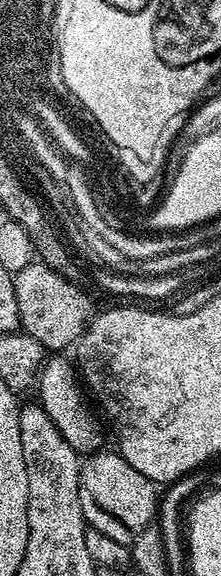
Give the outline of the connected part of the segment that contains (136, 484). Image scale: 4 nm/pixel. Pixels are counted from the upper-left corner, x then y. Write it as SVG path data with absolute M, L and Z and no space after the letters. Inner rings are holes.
M100 448L94 453L88 453L82 459L79 468L79 495L81 496L81 512L85 516L88 526L103 532L110 539L130 544L135 539L137 532L144 530L146 526L156 521L155 509L159 506L159 494L156 483L149 481L129 460L125 460L122 454L114 449Z

